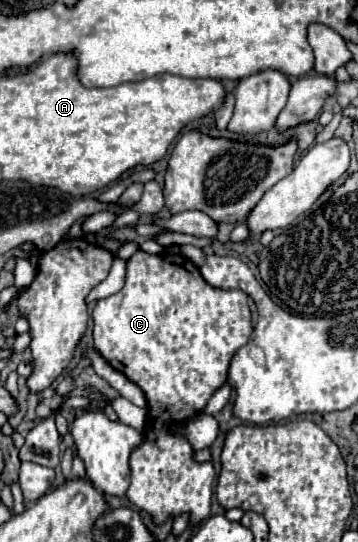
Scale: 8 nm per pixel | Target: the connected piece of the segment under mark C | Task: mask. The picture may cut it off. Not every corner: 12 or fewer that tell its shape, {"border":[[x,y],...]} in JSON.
{"border":[[134,252],[96,352],[148,398],[128,500],[210,516],[184,434],[252,334],[248,294]]}

